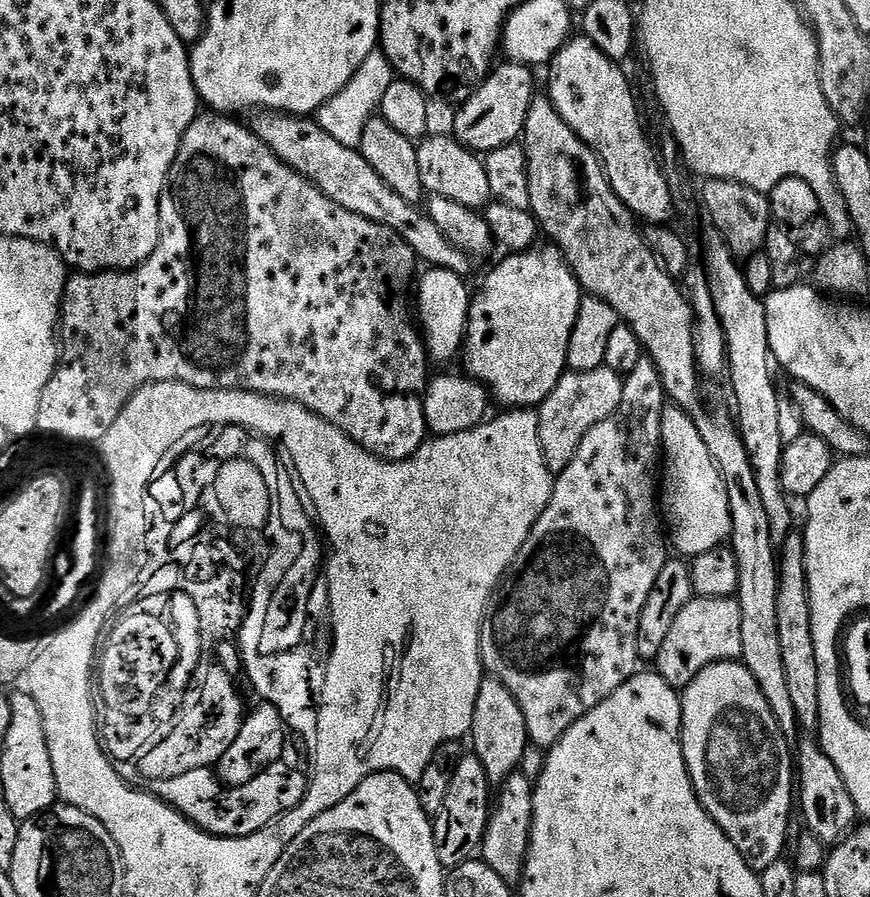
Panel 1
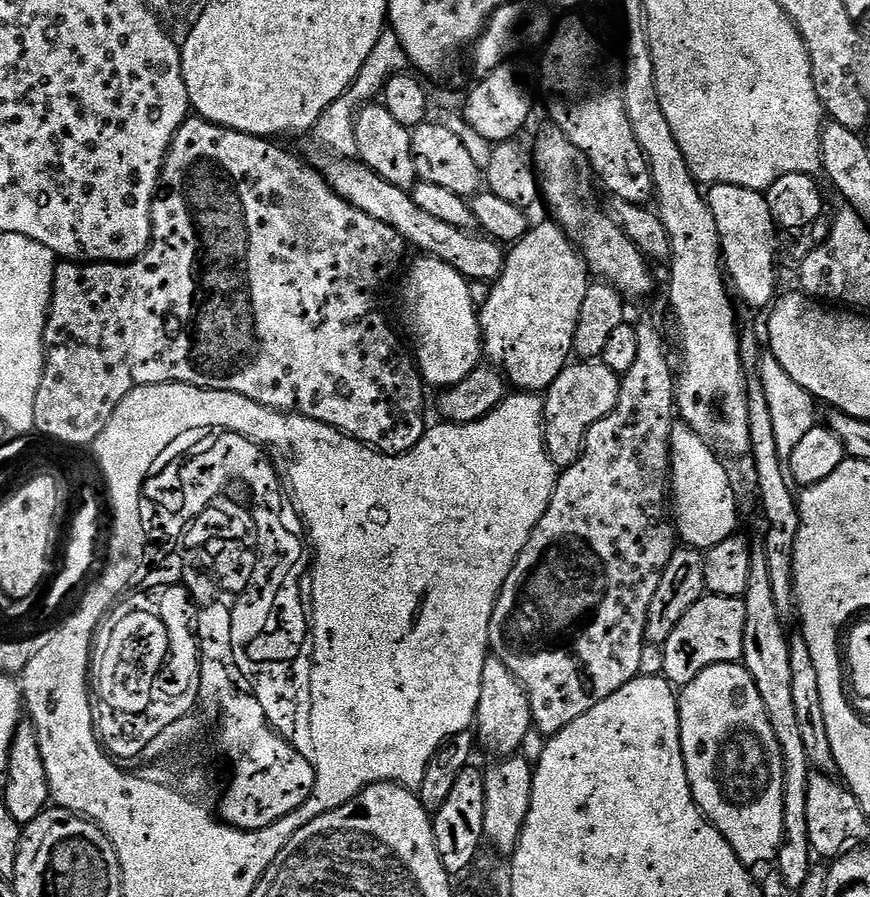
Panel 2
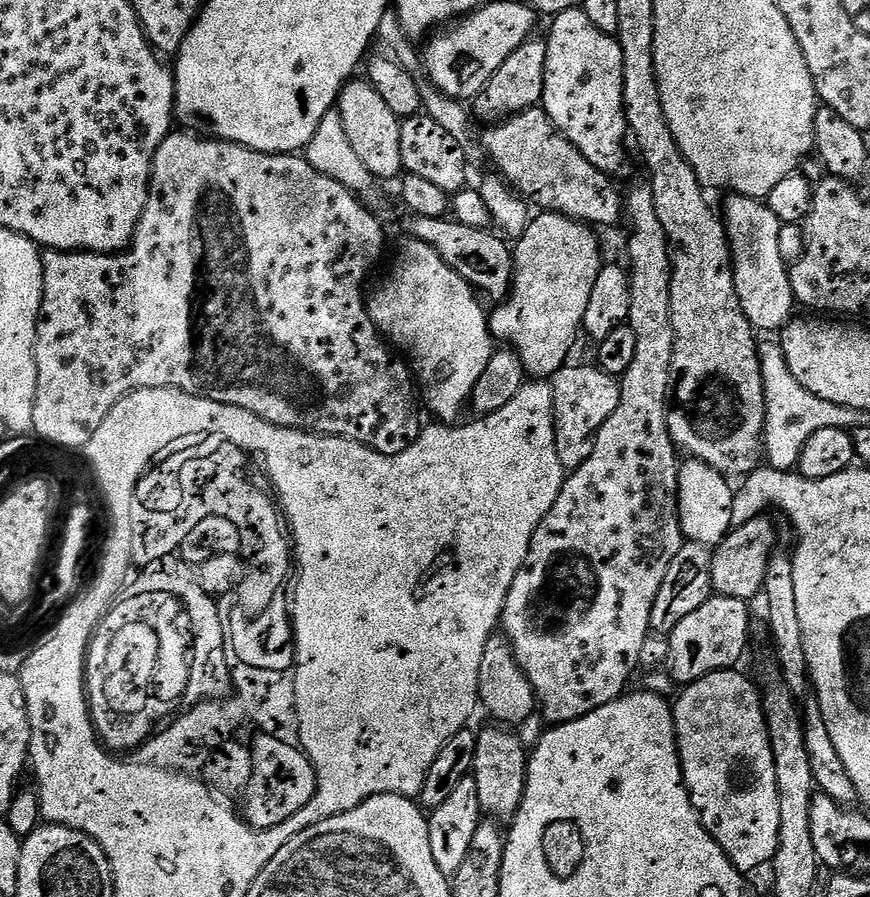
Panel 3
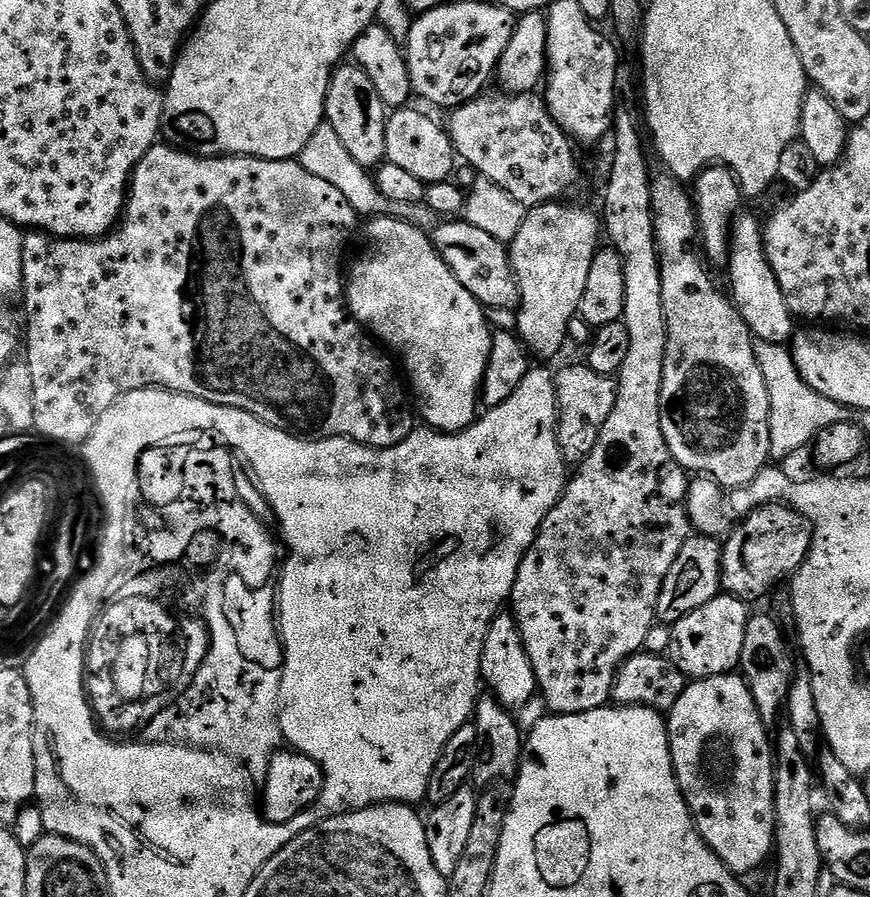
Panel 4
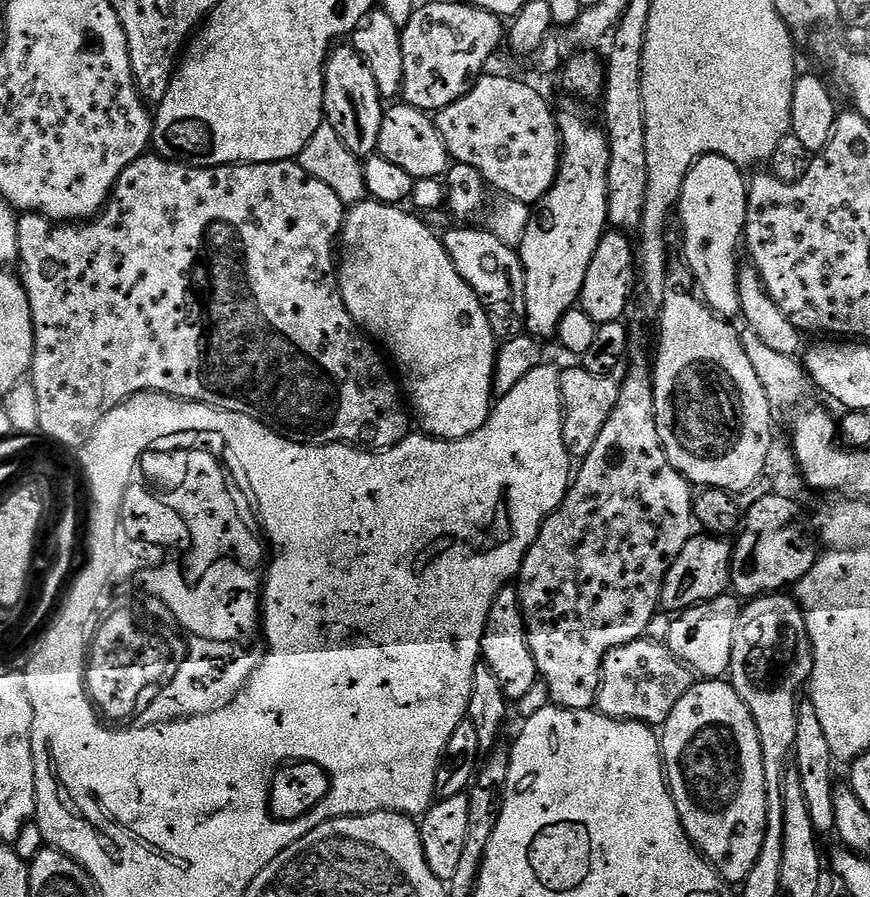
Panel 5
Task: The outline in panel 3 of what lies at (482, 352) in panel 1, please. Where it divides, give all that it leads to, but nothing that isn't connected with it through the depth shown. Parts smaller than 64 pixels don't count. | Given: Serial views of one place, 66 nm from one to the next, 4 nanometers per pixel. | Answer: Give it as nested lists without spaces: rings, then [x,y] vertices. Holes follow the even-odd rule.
[[[541,211],[539,214],[533,215],[528,221],[528,228],[514,244],[514,275],[510,285],[510,291],[503,301],[504,304],[496,313],[491,313],[490,327],[492,335],[497,341],[503,342],[505,345],[511,346],[518,354],[518,358],[522,362],[525,373],[532,378],[550,378],[558,369],[565,367],[569,363],[568,355],[572,352],[572,347],[576,344],[576,335],[579,337],[582,332],[584,315],[586,314],[586,305],[590,302],[590,290],[594,286],[594,278],[598,278],[602,267],[602,259],[600,260],[600,244],[596,241],[596,236],[589,225],[573,220],[570,216],[564,216],[561,212],[546,212]]]

